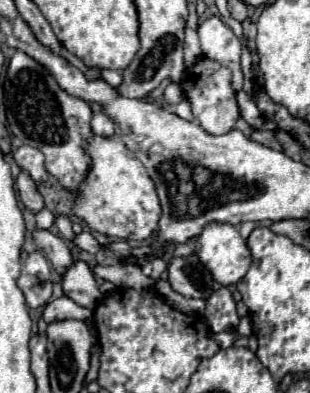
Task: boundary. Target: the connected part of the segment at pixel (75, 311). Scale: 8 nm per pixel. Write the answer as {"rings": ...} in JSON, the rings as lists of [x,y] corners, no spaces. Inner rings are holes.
{"rings":[[[63,296],[63,298],[51,300],[45,306],[43,318],[49,324],[57,322],[57,320],[91,320],[93,318],[93,310],[87,310],[85,306],[79,306],[79,304],[71,302],[71,298]]]}

